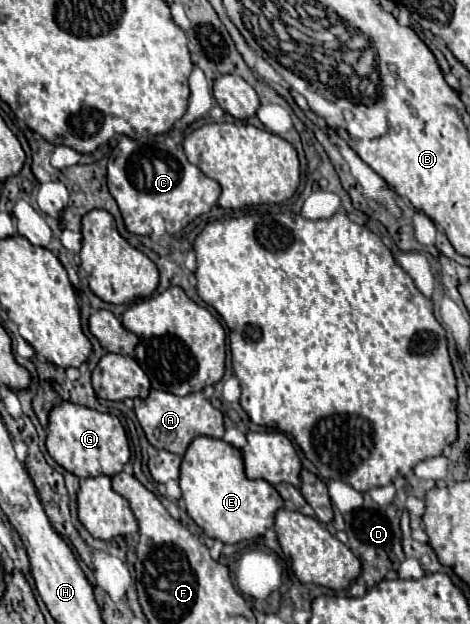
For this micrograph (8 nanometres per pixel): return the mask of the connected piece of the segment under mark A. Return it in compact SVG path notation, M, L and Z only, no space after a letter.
M150 390L148 398L134 400L134 412L138 416L140 426L146 432L146 438L152 446L174 452L182 456L188 444L196 436L222 438L224 436L224 416L218 408L210 404L210 400L202 392L194 392L188 396L174 396L164 390Z

